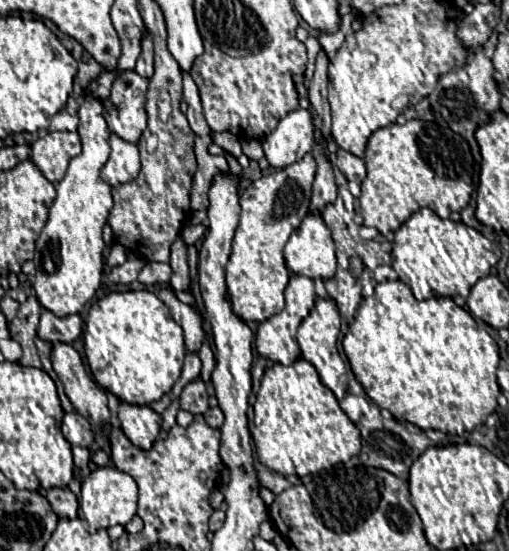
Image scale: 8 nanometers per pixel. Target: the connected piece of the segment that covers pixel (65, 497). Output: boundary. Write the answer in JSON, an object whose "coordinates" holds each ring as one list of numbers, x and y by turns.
{"coordinates":[[53,487,47,491,47,501,51,503,53,511,63,519,75,519,77,517,77,497,67,487]]}

